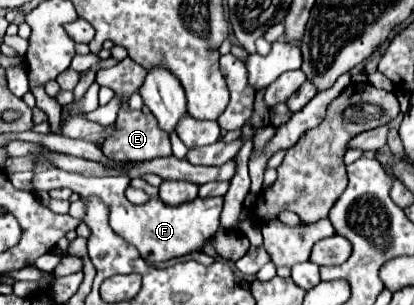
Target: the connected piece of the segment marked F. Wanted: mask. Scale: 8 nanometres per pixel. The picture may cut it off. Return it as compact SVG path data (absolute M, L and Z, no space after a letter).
M49 168L46 171L37 172L33 176L33 190L35 192L49 192L53 188L65 188L65 186L71 188L73 192L80 195L80 199L70 204L68 213L81 221L85 217L83 200L90 194L99 194L99 198L109 206L111 214L115 214L115 218L109 218L111 228L119 236L123 236L129 244L133 244L145 260L151 260L151 262L171 260L171 258L187 256L195 250L201 250L203 244L217 232L219 214L223 208L221 196L195 198L195 200L191 200L187 204L179 204L179 206L167 206L165 202L161 202L161 198L151 198L147 204L135 206L125 198L125 190L130 181L131 179L127 176L101 178L77 176L71 172L61 172L59 168Z

